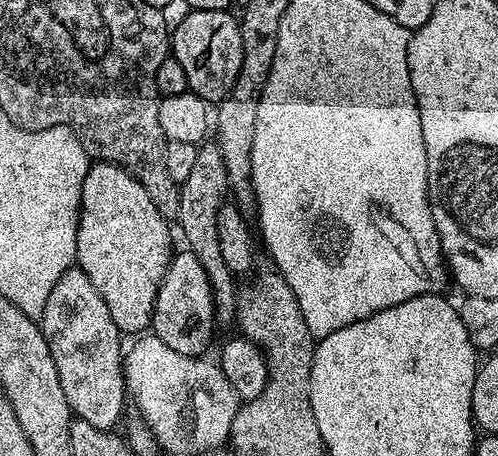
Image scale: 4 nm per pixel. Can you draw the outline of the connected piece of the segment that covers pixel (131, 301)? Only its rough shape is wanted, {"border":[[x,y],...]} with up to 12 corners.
{"border":[[92,162],[75,262],[113,325],[150,328],[168,220],[116,163]]}

